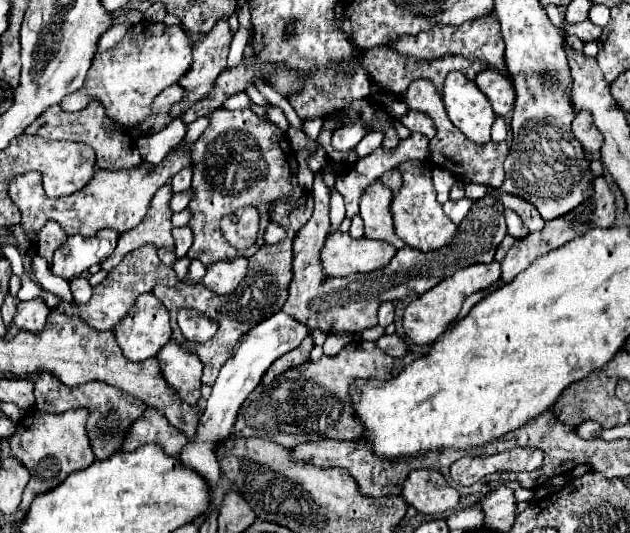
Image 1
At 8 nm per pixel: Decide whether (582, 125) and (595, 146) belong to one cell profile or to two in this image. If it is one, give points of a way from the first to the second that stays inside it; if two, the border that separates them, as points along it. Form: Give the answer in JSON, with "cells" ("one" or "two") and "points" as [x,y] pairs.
{"cells":"one","points":[[584,136]]}

